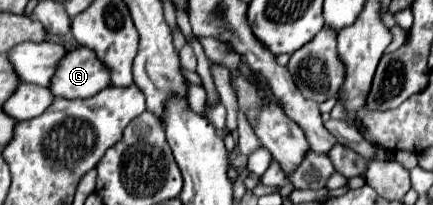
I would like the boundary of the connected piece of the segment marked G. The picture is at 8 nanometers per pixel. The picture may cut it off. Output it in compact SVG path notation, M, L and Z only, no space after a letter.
M78 47L74 51L68 51L68 55L60 61L50 83L50 91L56 97L86 99L110 85L110 71L98 63L94 51L88 47Z

